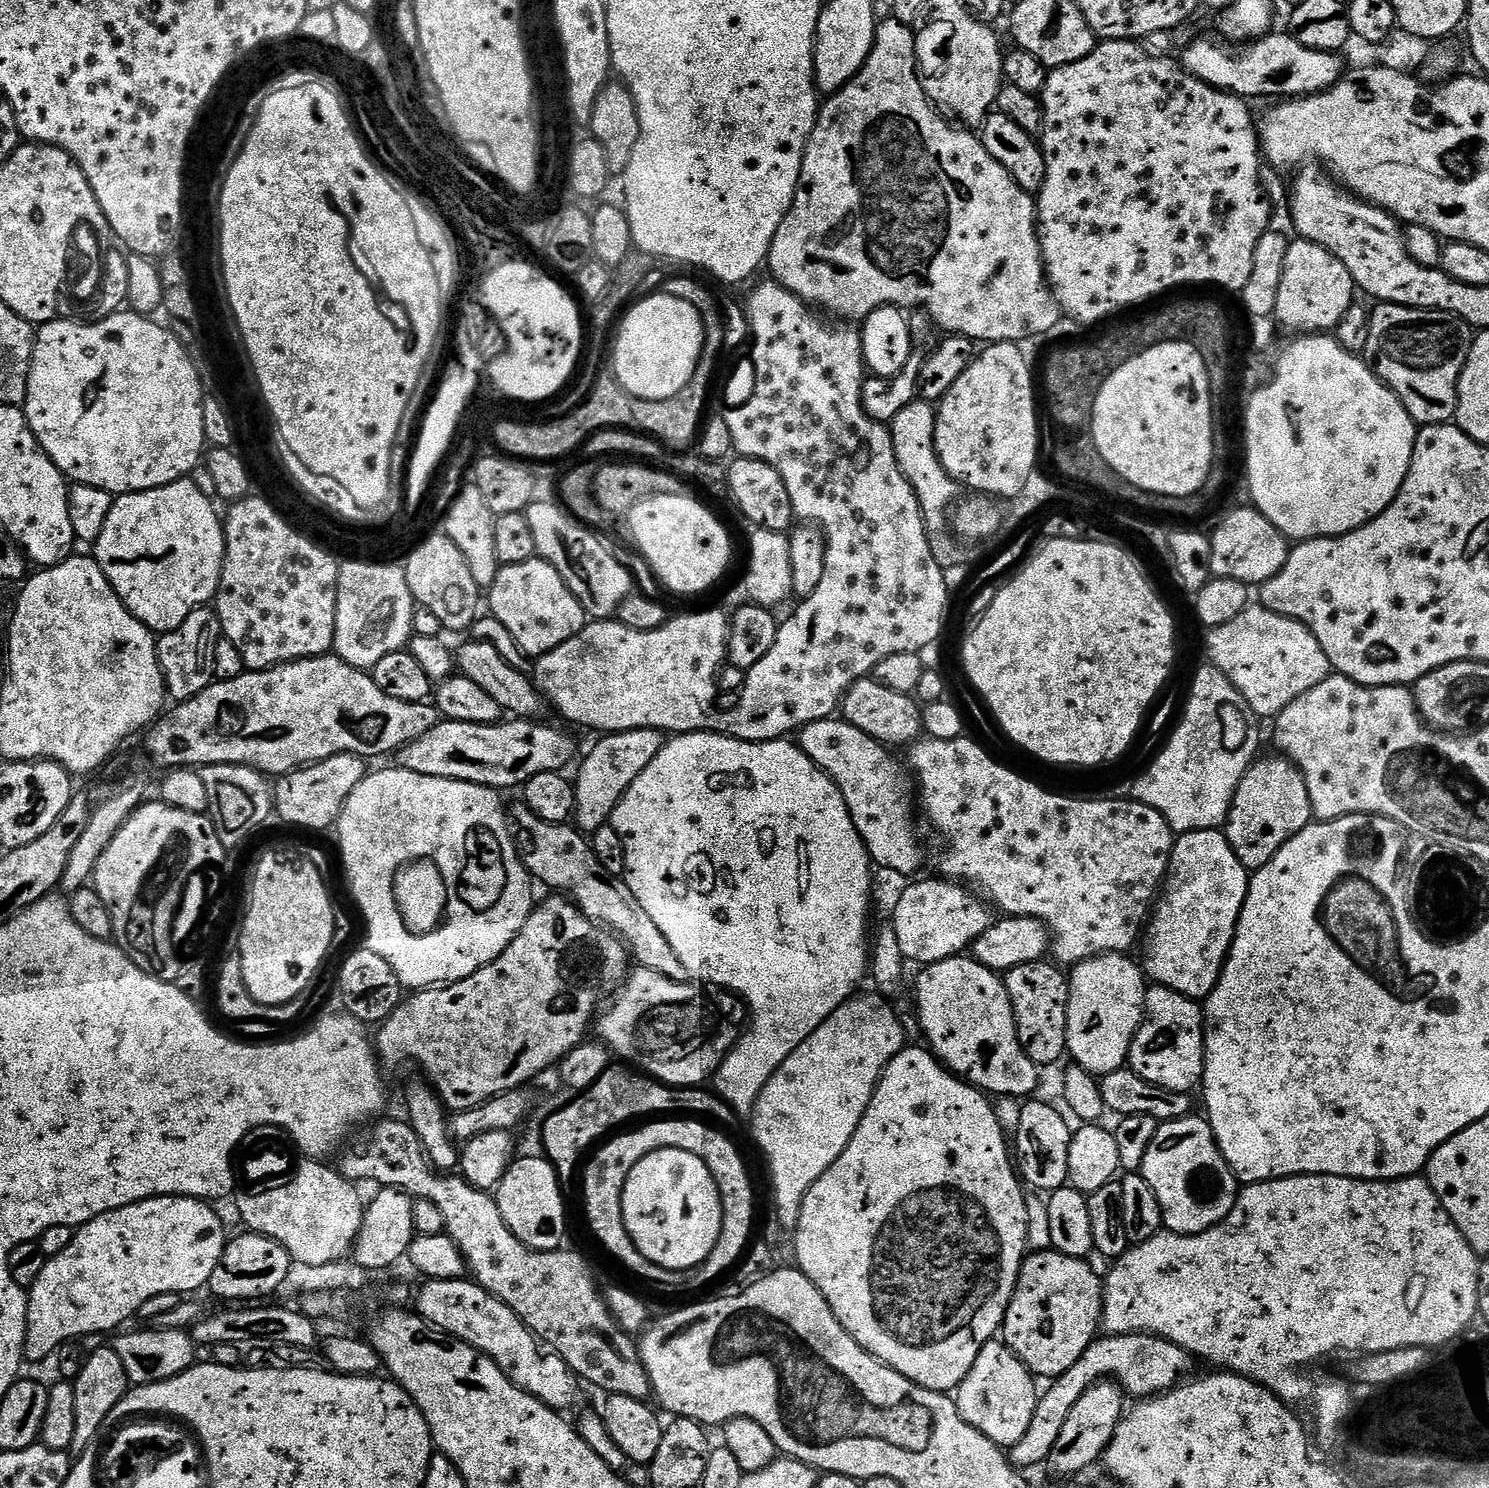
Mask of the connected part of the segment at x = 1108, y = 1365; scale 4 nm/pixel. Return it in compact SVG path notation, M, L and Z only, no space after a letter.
M1135 1332L1125 1336L1101 1335L1093 1340L1092 1345L1066 1370L1066 1374L1055 1377L1048 1389L1043 1389L1037 1399L1034 1418L1026 1429L1026 1434L1010 1449L1010 1459L1017 1468L1029 1470L1047 1465L1048 1456L1054 1450L1054 1442L1058 1442L1058 1434L1062 1434L1062 1426L1066 1426L1066 1417L1074 1410L1074 1402L1090 1390L1090 1386L1114 1378L1115 1383L1124 1389L1129 1397L1151 1398L1160 1393L1175 1388L1185 1378L1191 1377L1194 1357L1182 1346L1162 1339L1161 1336L1151 1336L1149 1332Z

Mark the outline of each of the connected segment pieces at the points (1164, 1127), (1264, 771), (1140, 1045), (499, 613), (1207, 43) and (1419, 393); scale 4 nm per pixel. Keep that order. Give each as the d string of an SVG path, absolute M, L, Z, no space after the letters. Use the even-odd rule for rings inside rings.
M1189 1114L1178 1118L1177 1120L1166 1120L1161 1123L1159 1130L1154 1134L1154 1142L1150 1142L1150 1150L1146 1150L1146 1158L1142 1162L1140 1172L1144 1180L1150 1186L1150 1190L1154 1190L1154 1194L1160 1203L1160 1209L1164 1215L1164 1228L1169 1232L1176 1232L1179 1236L1196 1236L1200 1232L1210 1230L1215 1224L1221 1224L1224 1219L1230 1214L1230 1210L1236 1205L1236 1198L1238 1195L1238 1181L1236 1175L1230 1170L1230 1166L1226 1162L1224 1155L1220 1153L1220 1147L1216 1144L1216 1139L1212 1133L1212 1127L1207 1122L1203 1115Z
M1279 754L1271 755L1265 760L1257 759L1248 767L1248 773L1244 775L1234 794L1234 802L1226 825L1226 835L1238 862L1242 862L1242 866L1249 870L1269 864L1274 858L1274 854L1278 854L1278 850L1282 850L1282 846L1286 846L1286 842L1290 842L1290 838L1294 838L1294 834L1298 834L1314 820L1310 790L1306 790L1304 775L1291 760Z
M1149 987L1144 994L1144 1019L1132 1040L1127 1063L1133 1072L1146 1078L1146 1082L1154 1082L1154 1086L1191 1093L1192 1087L1195 1084L1197 1087L1204 1079L1204 1013L1201 1005L1189 996L1183 996L1169 988Z
M539 558L503 565L500 573L494 578L492 587L487 589L486 604L487 607L488 604L492 607L489 608L491 615L496 616L498 622L502 622L502 626L506 626L506 630L510 630L510 634L514 634L514 642L518 642L520 649L529 658L545 656L550 650L562 646L562 642L574 638L574 634L578 634L586 623L584 607L578 602L578 598L574 598L574 594L566 586L562 574L558 574L558 570L554 570L554 566L550 566L550 562Z
M1269 31L1255 42L1240 47L1223 39L1196 40L1184 52L1182 63L1191 76L1234 96L1299 98L1324 92L1339 82L1346 71L1343 55L1302 46L1287 31ZM1244 48L1244 49L1240 49Z
M1383 302L1375 307L1371 309L1370 338L1366 338L1363 351L1372 371L1406 406L1417 425L1449 423L1456 414L1456 385L1472 349L1473 329L1449 312Z

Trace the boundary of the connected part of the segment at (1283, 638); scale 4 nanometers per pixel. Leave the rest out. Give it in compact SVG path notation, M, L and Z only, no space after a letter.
M1253 603L1238 618L1226 622L1226 626L1214 628L1215 635L1209 639L1209 656L1214 660L1214 664L1222 674L1246 698L1250 710L1258 718L1274 718L1286 706L1290 706L1296 698L1302 698L1306 690L1314 690L1318 682L1322 682L1327 676L1333 675L1332 664L1326 658L1326 650L1318 646L1318 638L1305 624L1297 620L1286 618L1277 612L1271 612L1263 604Z

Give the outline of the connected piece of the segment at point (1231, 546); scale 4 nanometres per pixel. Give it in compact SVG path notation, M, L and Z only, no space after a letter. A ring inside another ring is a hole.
M1255 506L1247 507L1234 509L1210 532L1210 566L1213 577L1230 578L1249 586L1263 586L1278 574L1278 570L1282 570L1282 566L1286 566L1290 541L1276 529L1274 522L1270 522L1270 518L1263 516Z

